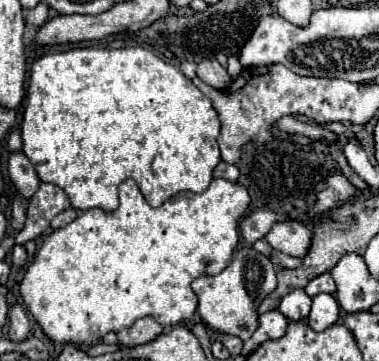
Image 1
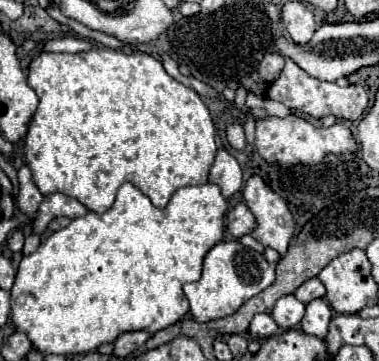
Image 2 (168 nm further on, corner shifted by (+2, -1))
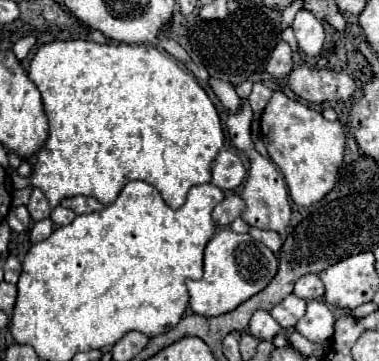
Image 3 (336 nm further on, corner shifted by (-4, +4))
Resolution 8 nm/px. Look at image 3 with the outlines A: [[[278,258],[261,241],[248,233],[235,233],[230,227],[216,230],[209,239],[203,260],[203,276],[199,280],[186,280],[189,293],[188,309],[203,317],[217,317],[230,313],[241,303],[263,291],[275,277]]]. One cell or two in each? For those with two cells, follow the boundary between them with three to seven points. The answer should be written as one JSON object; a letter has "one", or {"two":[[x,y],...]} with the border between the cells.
{"A":"one"}

